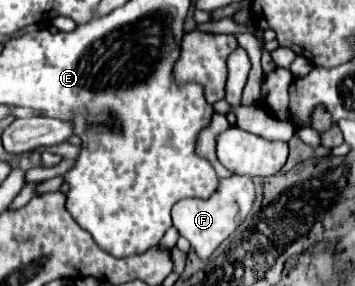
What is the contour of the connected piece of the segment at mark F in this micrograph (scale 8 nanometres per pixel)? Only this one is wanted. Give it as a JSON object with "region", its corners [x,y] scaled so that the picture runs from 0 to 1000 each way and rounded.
{"region":[[[642,615],[620,622],[620,643],[608,671],[586,699],[501,699],[485,727],[485,776],[507,825],[518,825],[535,860],[552,874],[563,902],[586,902],[620,846],[631,846],[699,755],[704,727],[715,713],[715,643],[699,615]]]}

